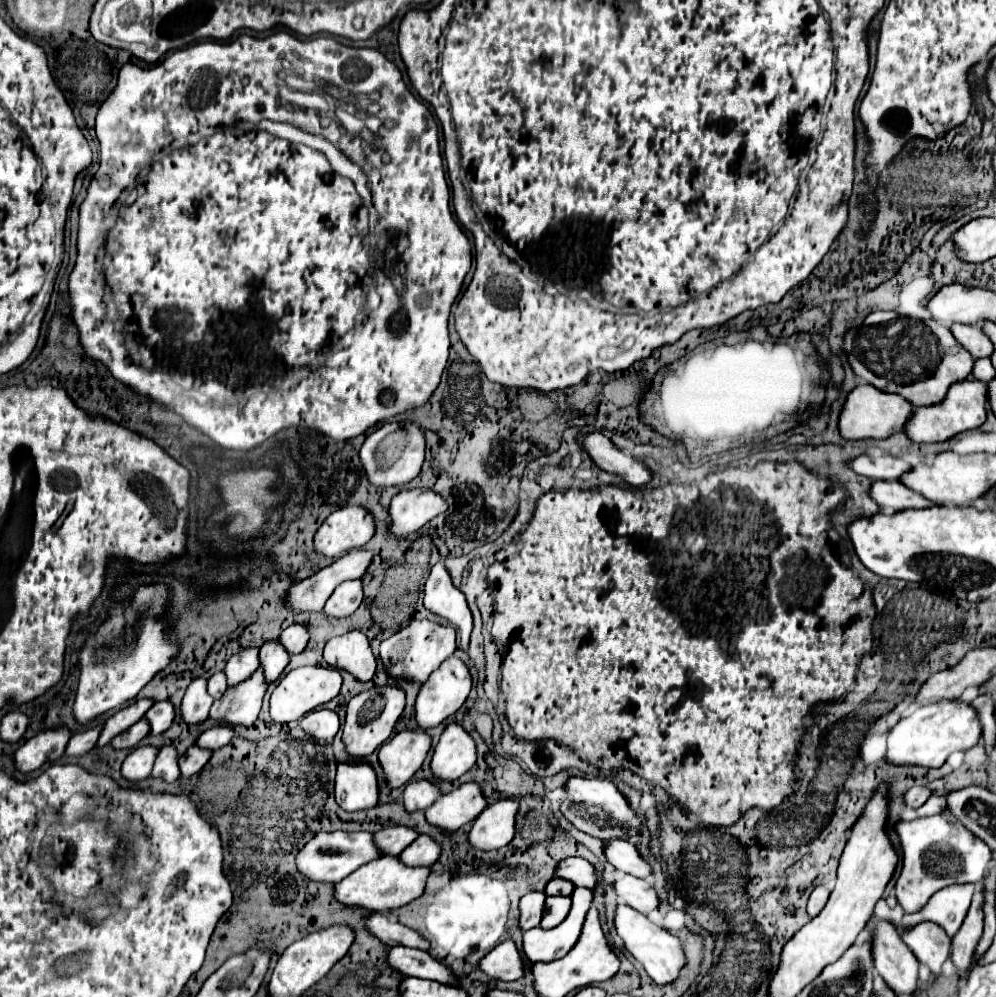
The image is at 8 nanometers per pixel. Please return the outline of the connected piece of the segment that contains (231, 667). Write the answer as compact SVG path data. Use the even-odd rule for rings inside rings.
M248 648L242 650L240 654L232 656L224 668L228 686L236 686L244 680L248 680L248 676L252 676L258 670L260 662L258 662L258 650L256 648Z

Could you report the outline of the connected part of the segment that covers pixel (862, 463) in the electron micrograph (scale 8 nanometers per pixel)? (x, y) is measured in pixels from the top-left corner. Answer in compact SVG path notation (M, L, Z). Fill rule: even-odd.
M862 454L862 456L848 460L848 468L872 480L898 480L900 472L906 472L910 464L902 462L900 458L888 456L888 454L876 456L876 458Z

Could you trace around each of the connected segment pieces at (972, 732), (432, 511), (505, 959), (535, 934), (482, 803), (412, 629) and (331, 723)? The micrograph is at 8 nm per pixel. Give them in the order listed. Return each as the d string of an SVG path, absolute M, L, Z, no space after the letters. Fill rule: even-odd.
M932 702L920 706L910 716L902 718L890 732L888 732L888 752L886 762L892 766L924 766L924 768L940 768L944 760L958 750L972 748L980 734L980 722L974 722L974 708L970 704L956 704L956 702Z
M400 490L400 494L396 494L390 502L388 514L392 522L388 526L388 536L402 540L442 514L444 508L444 498L436 496L436 492L432 490Z
M502 942L478 962L478 968L496 980L518 980L522 976L522 956L514 942Z
M574 888L572 908L562 924L544 930L540 926L522 932L522 948L530 962L552 962L566 956L576 944L586 912L592 904L592 890Z
M460 784L450 794L440 796L432 808L426 808L426 822L436 826L444 836L474 820L486 808L486 800L478 784Z
M428 620L410 622L406 628L396 632L392 638L380 644L380 660L384 664L384 672L392 680L406 680L406 682L420 682L424 684L430 674L454 654L456 650L456 630L450 626L440 626Z
M314 710L310 714L306 714L300 722L302 730L306 734L310 734L312 738L316 740L332 740L340 728L340 720L338 720L338 714L334 710Z

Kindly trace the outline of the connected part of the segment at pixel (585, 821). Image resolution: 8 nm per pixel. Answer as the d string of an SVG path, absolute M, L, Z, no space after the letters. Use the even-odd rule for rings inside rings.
M570 776L564 784L564 790L568 794L566 800L560 802L560 812L568 822L572 822L578 830L596 836L600 840L608 838L626 838L632 840L640 832L640 820L634 816L630 810L626 798L620 794L616 784L608 778L580 778L580 776Z

